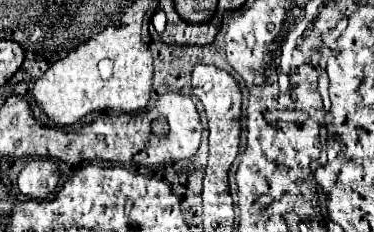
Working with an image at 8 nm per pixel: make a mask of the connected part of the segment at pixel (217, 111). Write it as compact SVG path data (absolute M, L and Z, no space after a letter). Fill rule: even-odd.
M199 63L193 67L193 81L191 81L193 93L199 97L199 101L205 107L207 123L209 123L209 163L203 177L203 187L215 187L223 189L227 185L227 173L233 165L237 153L239 153L239 115L241 115L241 89L237 81L223 69L217 69L215 65Z

